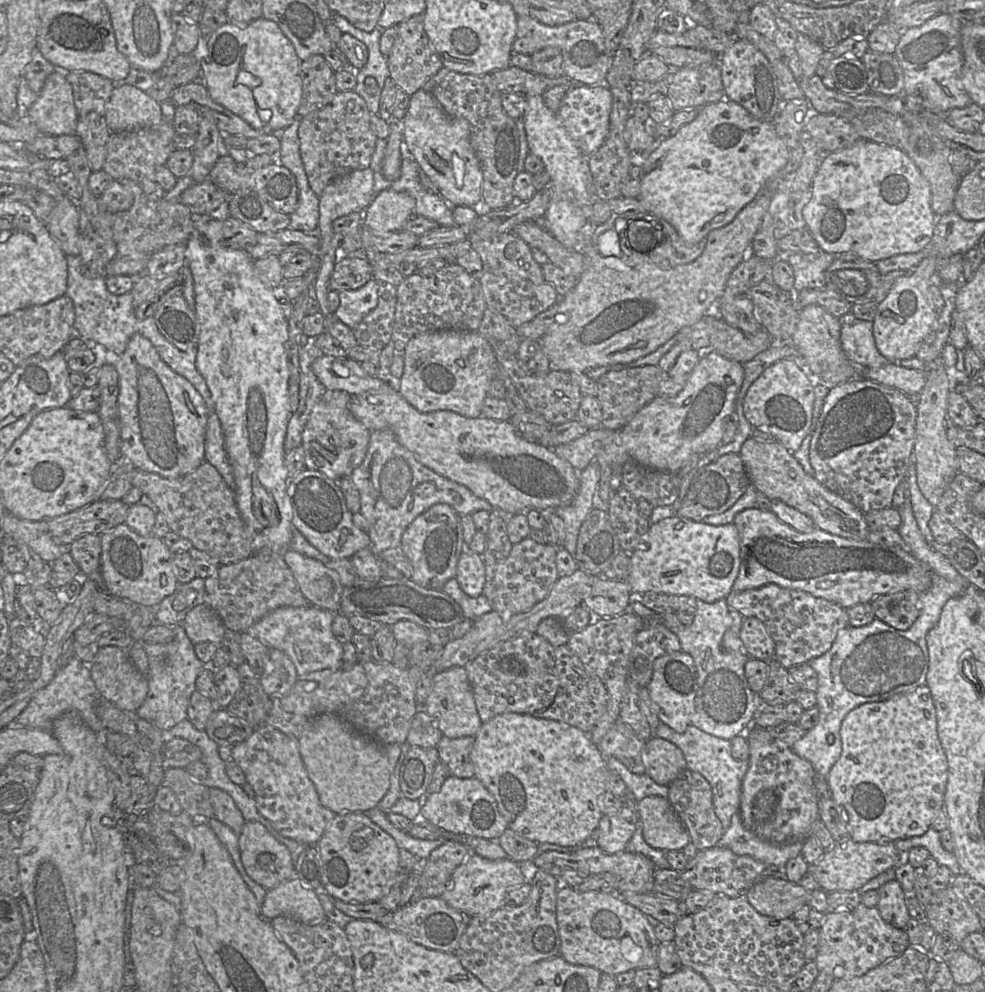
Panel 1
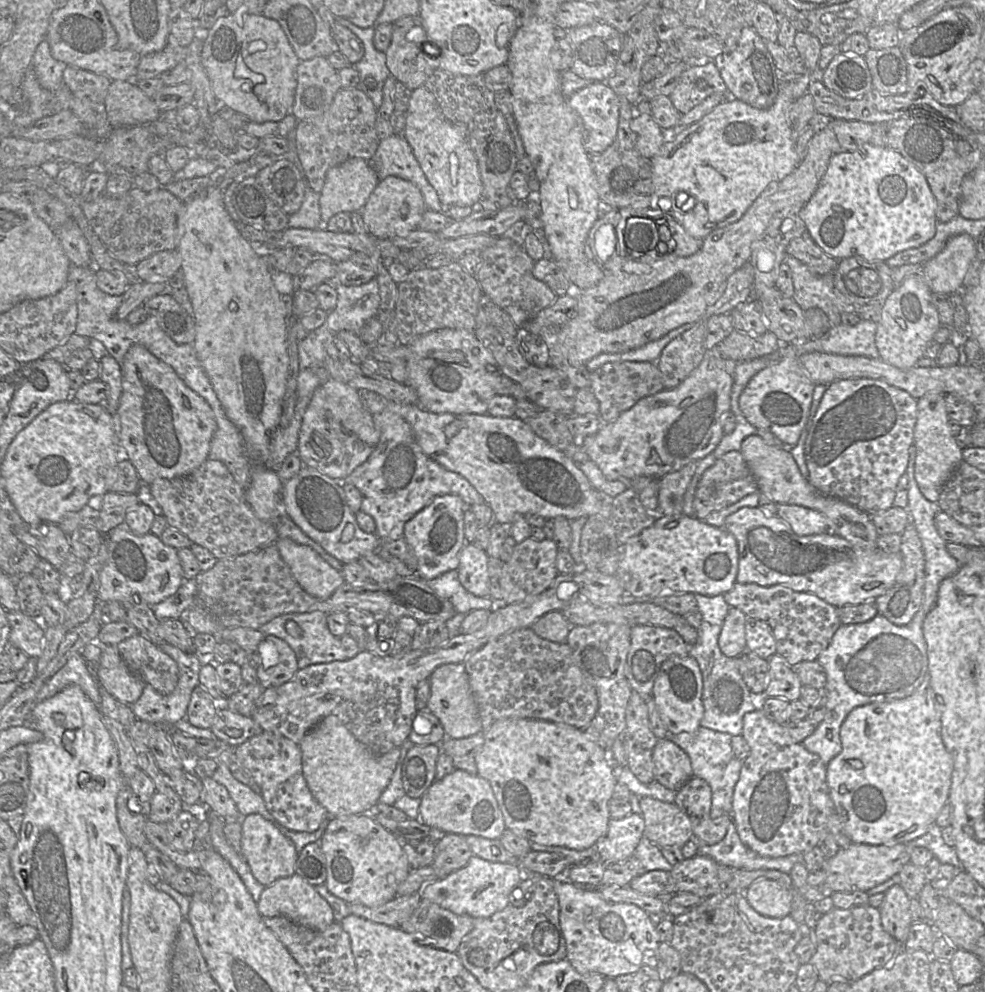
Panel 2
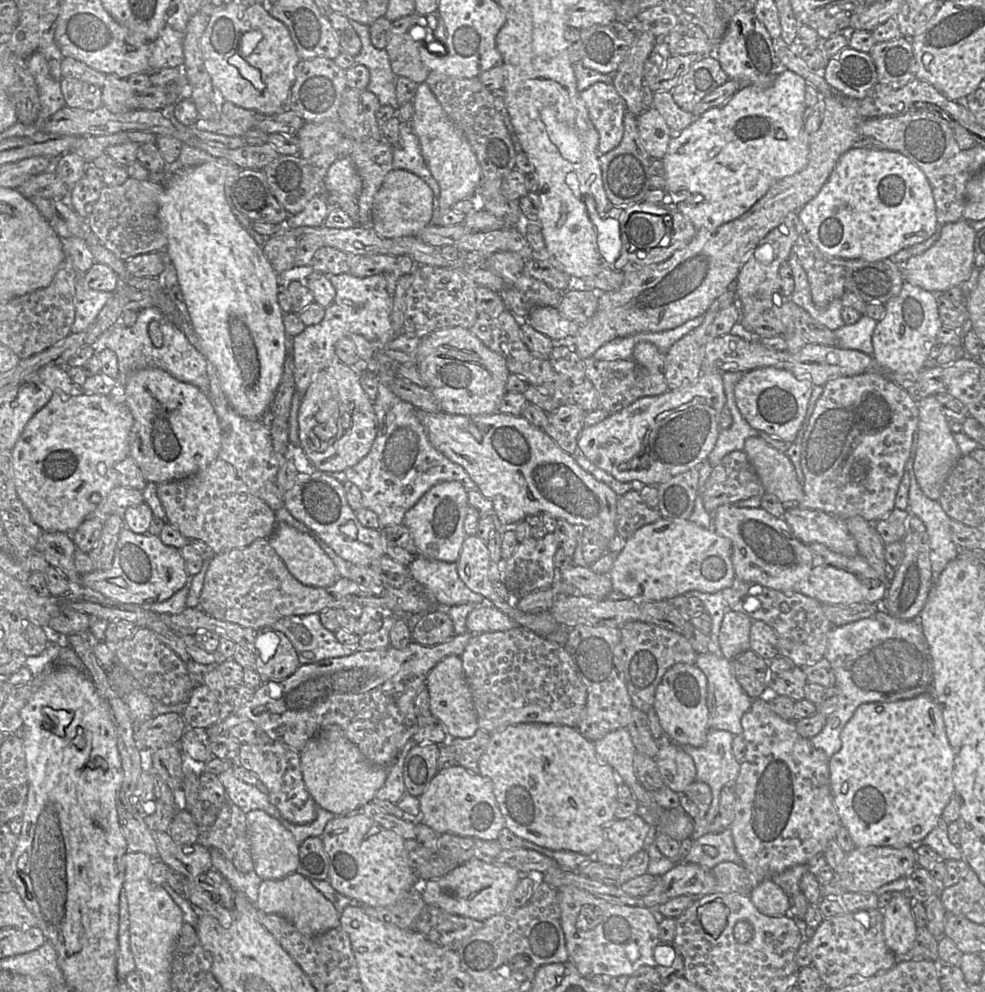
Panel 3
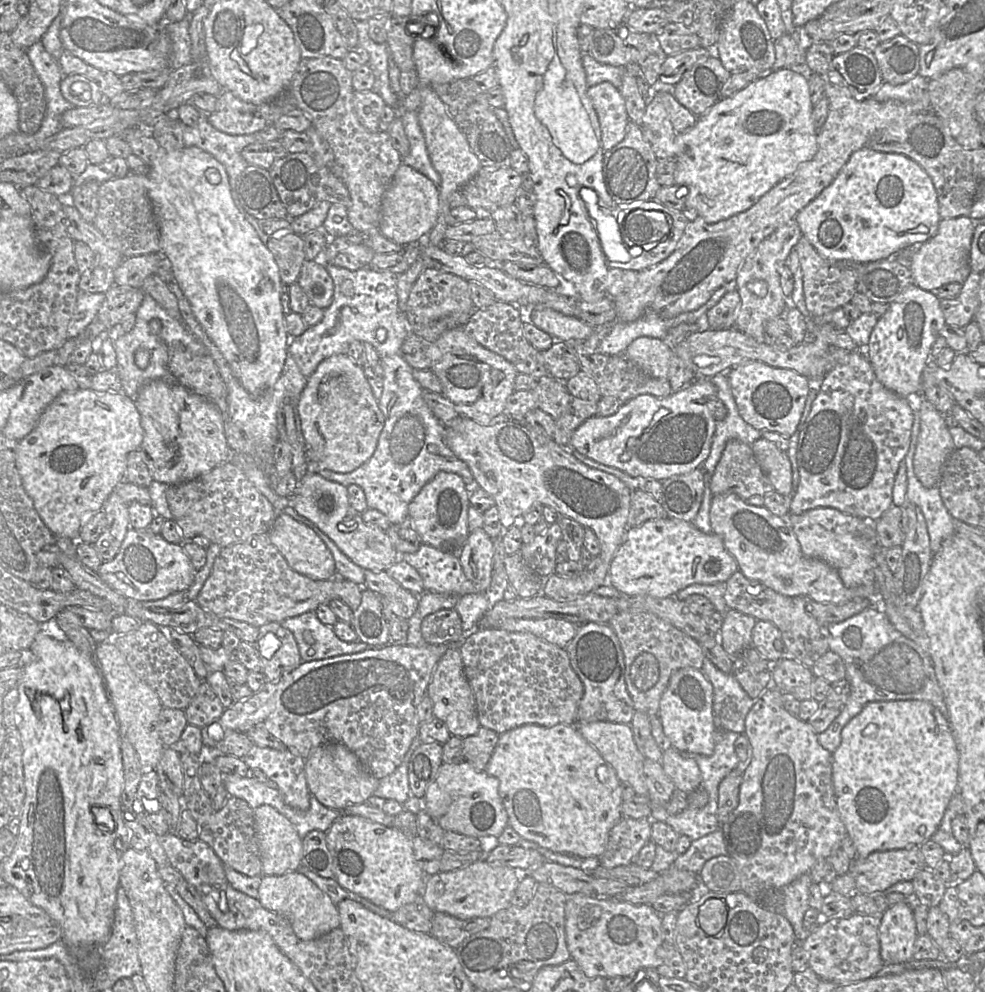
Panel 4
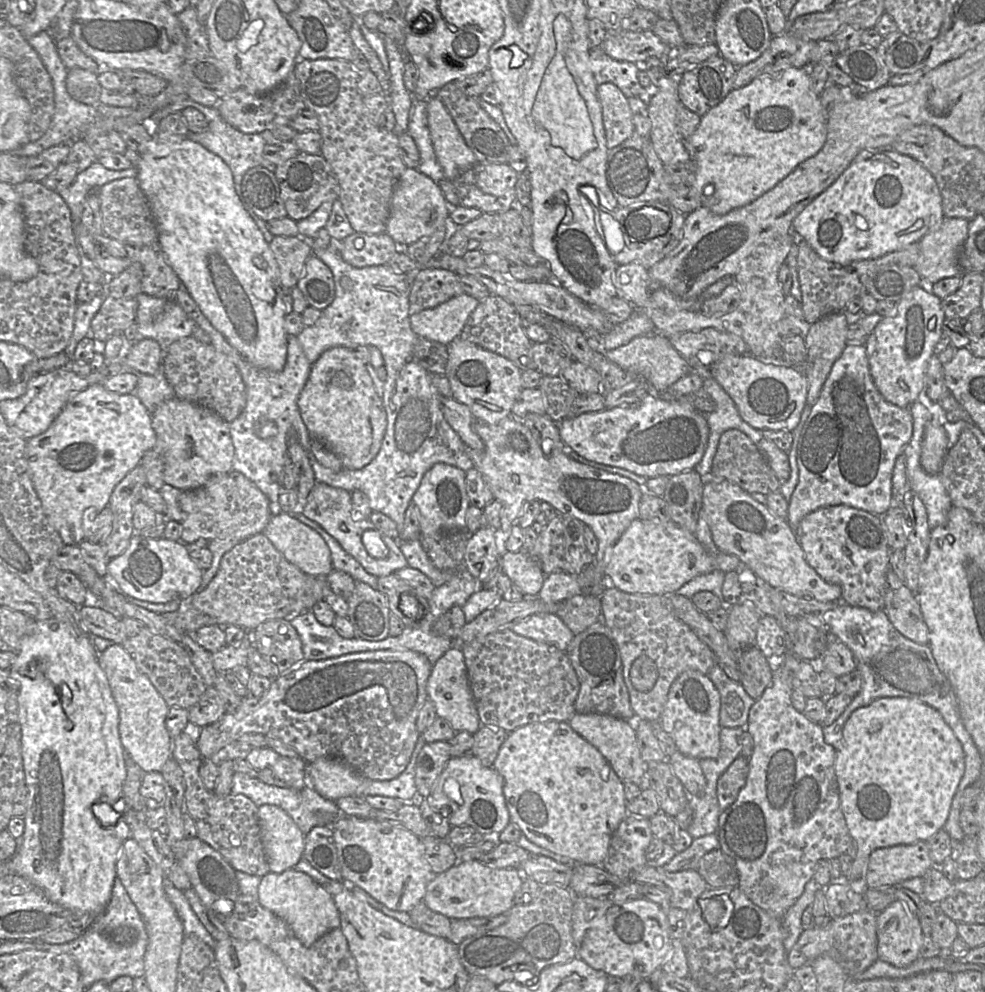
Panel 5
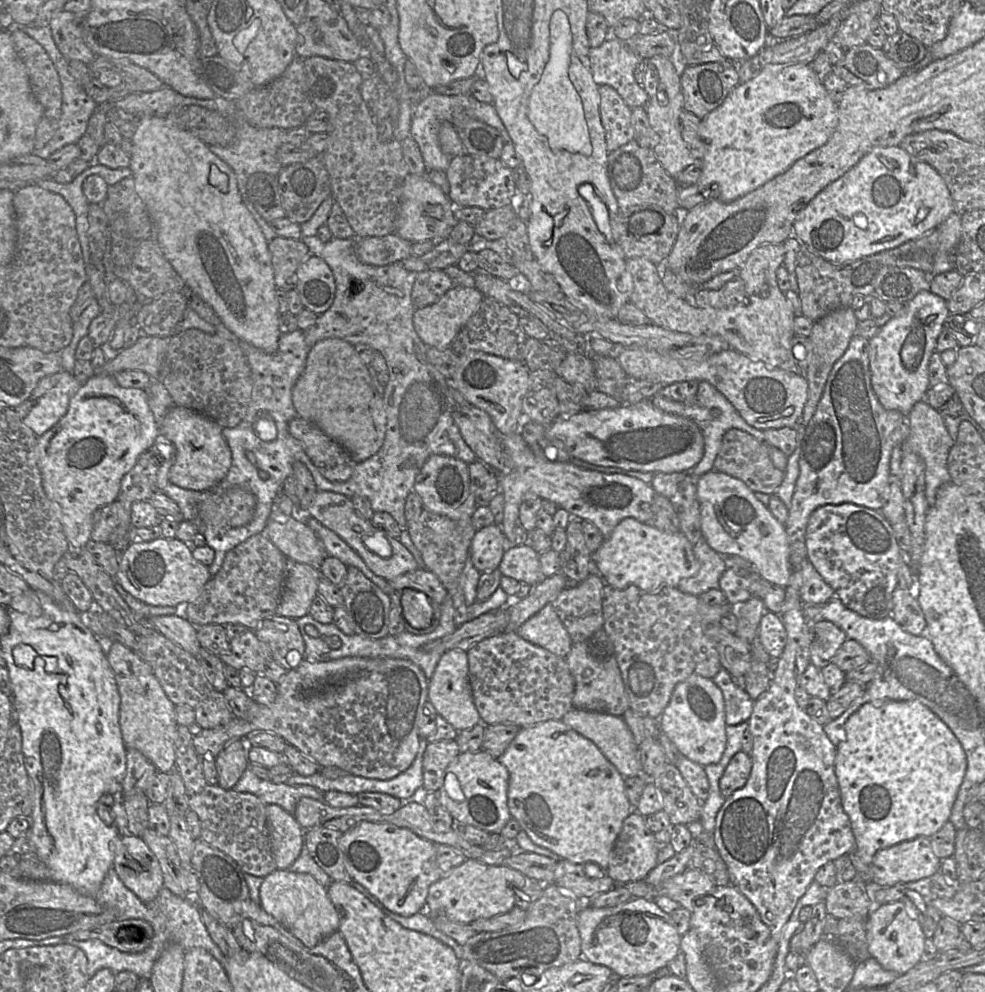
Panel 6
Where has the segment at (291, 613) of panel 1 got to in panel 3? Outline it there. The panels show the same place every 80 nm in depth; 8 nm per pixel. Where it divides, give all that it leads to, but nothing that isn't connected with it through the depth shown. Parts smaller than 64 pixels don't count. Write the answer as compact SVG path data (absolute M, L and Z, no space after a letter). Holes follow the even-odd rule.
M318 613L307 615L294 615L281 618L271 625L275 631L282 632L291 642L300 664L312 664L328 658L344 657L355 653L359 646L346 646L341 644L335 634L326 629ZM293 625L303 625L311 634L311 641L303 644L291 631ZM311 651L313 657L305 657L304 652Z

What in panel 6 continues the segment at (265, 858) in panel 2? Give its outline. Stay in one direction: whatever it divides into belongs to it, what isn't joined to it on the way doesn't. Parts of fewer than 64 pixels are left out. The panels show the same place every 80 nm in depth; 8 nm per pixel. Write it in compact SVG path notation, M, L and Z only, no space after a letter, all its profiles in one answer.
M276 804L266 805L266 819L277 869L288 870L305 844L305 831L293 815Z

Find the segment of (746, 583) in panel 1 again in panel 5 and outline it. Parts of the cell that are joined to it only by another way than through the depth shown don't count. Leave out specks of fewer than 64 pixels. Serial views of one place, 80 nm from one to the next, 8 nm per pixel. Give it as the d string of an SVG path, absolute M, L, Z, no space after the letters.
M712 475L707 480L703 487L702 509L719 552L737 556L773 588L820 602L843 602L841 587L822 579L807 563L787 518L774 515L766 504L757 502L751 494L727 480L714 480Z

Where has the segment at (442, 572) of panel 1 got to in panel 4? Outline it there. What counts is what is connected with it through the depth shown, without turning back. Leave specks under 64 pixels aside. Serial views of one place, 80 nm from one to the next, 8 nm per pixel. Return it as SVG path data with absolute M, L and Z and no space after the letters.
M439 472L409 504L408 515L421 543L442 551L458 552L468 535L467 512L470 506L463 479L449 472Z

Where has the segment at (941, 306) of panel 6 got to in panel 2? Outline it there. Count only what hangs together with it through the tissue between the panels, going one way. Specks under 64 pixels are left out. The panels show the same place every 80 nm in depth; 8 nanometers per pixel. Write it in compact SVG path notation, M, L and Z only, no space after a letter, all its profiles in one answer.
M912 275L905 278L886 298L875 333L875 344L881 360L900 369L909 369L924 356L927 345L941 326L931 297L932 292L923 277Z

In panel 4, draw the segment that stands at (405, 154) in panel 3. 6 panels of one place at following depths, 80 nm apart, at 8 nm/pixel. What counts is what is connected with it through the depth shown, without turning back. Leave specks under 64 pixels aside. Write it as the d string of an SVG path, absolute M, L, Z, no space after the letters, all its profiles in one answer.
M418 111L404 113L402 124L410 143L409 154L402 157L402 164L411 166L440 187L441 177L430 160L424 134L419 124Z

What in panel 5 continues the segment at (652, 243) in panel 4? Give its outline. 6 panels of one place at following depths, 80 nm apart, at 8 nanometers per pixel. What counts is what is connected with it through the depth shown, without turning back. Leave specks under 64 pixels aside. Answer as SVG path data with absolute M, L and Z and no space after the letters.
M623 207L613 217L620 224L624 243L644 243L664 235L669 229L671 217L664 211L652 207L644 207L630 212Z

